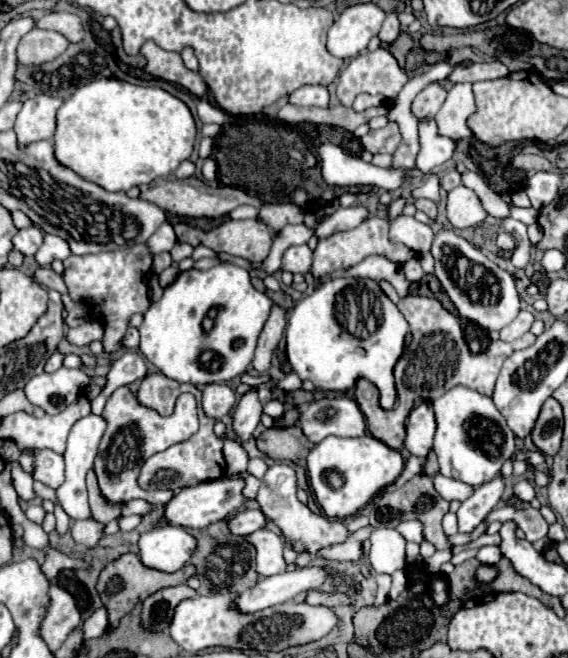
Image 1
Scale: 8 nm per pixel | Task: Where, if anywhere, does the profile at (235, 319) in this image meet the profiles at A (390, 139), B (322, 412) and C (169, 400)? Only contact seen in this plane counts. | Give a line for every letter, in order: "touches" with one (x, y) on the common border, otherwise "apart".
A: apart
B: apart
C: touches (177, 381)

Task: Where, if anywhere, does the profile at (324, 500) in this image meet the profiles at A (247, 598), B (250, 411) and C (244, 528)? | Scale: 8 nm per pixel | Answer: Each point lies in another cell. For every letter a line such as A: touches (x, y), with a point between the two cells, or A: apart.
A: apart
B: apart
C: apart

